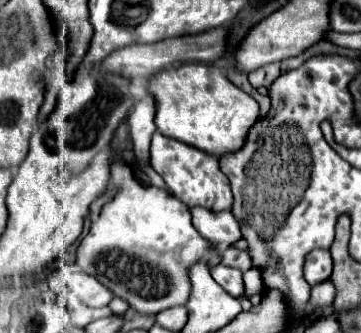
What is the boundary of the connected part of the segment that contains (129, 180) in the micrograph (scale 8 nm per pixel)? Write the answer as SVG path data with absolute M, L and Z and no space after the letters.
M111 163L109 187L117 187L119 191L111 203L103 205L97 217L97 227L91 227L85 239L81 241L77 249L77 265L101 283L107 283L107 287L111 287L111 291L115 291L117 297L125 299L139 313L157 315L163 309L185 305L191 295L191 281L187 279L191 265L205 261L209 267L215 267L221 263L221 251L213 243L203 239L191 225L187 205L179 203L179 199L169 195L165 189L139 183L135 179L133 169L127 163Z

